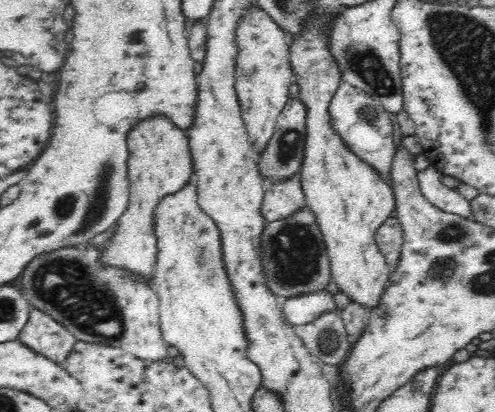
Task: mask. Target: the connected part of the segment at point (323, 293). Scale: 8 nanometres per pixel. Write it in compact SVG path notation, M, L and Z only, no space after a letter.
M325 288L282 300L281 307L285 320L290 325L305 325L326 311L338 313L340 306L337 306L333 296L333 288Z

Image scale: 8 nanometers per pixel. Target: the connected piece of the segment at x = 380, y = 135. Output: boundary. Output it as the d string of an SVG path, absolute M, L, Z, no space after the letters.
M342 81L332 95L327 111L331 127L349 148L351 154L355 154L360 160L373 167L384 182L391 182L390 169L395 155L392 136L399 132L395 119L388 114L378 99Z

